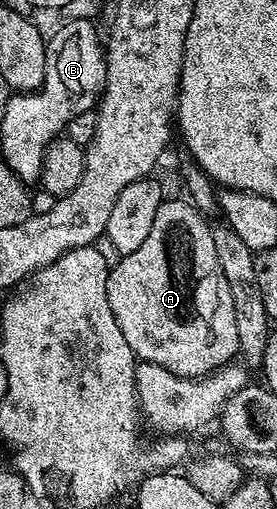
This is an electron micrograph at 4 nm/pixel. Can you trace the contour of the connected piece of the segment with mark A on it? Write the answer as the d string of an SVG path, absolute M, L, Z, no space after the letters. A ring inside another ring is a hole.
M162 200L155 223L147 239L136 251L124 254L118 265L109 270L107 279L107 303L111 303L111 315L127 339L133 356L138 361L159 363L180 377L205 377L230 364L238 356L241 344L235 327L235 306L231 303L231 290L227 287L227 275L219 267L219 255L215 251L215 239L208 221L198 213L188 200Z

